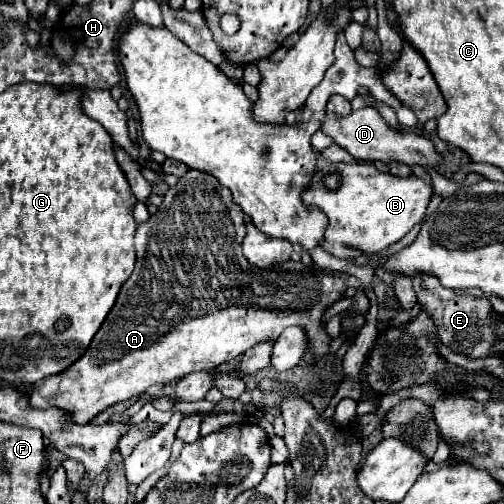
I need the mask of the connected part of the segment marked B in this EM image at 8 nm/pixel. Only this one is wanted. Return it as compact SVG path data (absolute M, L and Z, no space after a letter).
M337 163L327 169L321 167L309 189L301 195L305 205L315 205L329 217L323 249L349 261L357 251L377 253L401 241L417 223L423 221L431 197L433 185L425 183L421 177L383 173L373 163Z

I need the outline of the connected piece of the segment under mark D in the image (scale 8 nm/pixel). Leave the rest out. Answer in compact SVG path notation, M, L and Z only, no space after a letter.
M363 107L357 111L351 111L345 117L325 113L321 131L329 135L339 147L349 151L355 159L379 159L379 161L403 161L407 165L433 165L437 167L441 163L441 155L435 153L433 143L425 135L417 135L415 131L393 131L379 111L375 107Z

